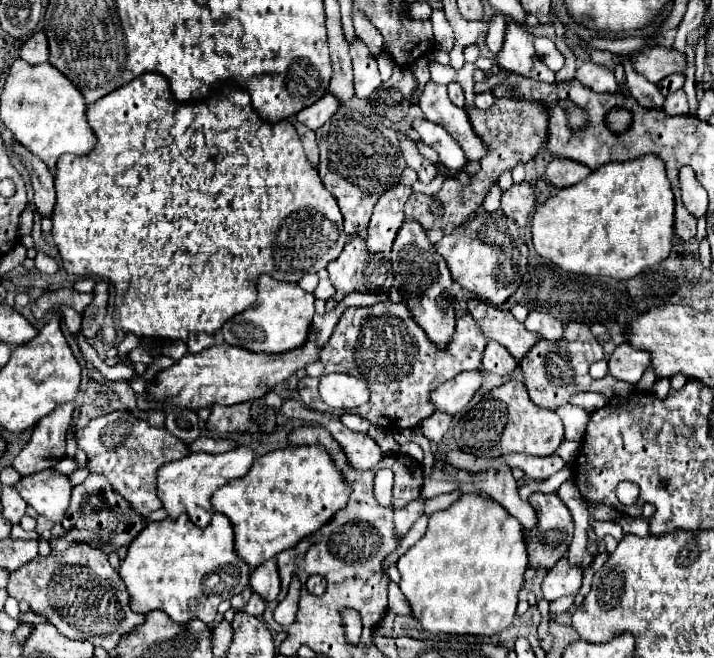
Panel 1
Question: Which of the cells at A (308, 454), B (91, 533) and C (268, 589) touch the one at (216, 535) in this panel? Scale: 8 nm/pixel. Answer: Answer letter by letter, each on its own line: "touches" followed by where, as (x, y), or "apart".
A: touches (234, 538)
B: touches (138, 534)
C: touches (249, 580)

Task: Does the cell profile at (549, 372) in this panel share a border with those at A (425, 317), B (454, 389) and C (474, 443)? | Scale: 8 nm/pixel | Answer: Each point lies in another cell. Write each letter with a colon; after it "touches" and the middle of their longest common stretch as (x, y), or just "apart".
A: apart
B: apart
C: touches (533, 401)

